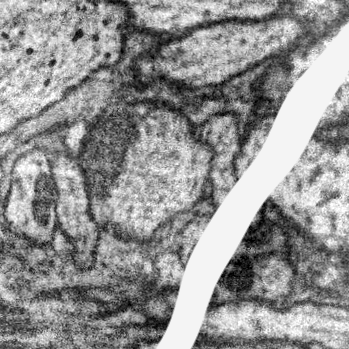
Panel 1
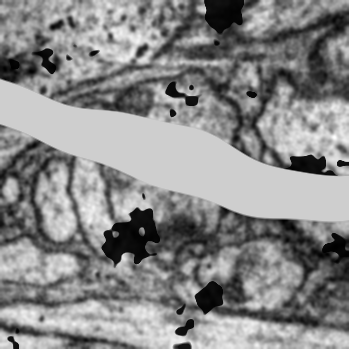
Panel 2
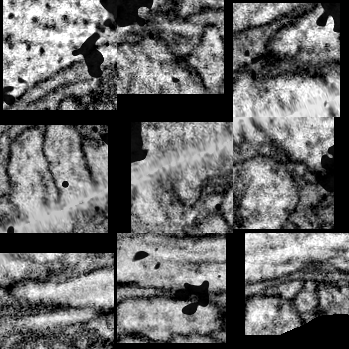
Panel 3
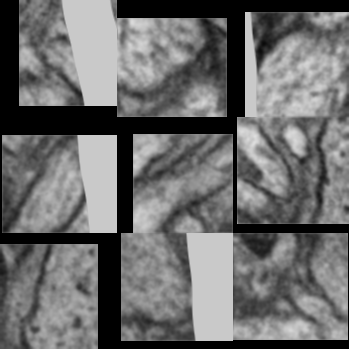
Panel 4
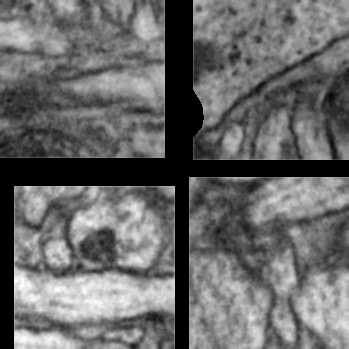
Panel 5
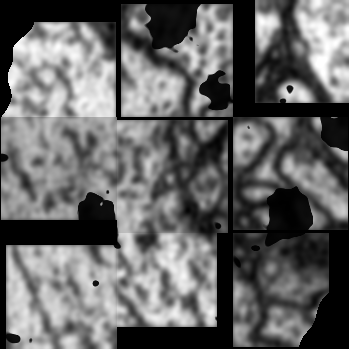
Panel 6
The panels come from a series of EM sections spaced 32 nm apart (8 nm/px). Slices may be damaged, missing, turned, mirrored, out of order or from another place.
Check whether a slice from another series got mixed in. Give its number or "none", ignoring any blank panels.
6

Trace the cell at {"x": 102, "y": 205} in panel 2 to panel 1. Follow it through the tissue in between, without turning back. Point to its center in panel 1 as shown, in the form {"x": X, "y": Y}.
{"x": 72, "y": 208}

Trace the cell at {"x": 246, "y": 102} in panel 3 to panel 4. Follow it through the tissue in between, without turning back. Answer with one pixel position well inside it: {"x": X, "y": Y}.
{"x": 136, "y": 42}

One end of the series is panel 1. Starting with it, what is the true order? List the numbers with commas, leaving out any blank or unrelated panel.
1, 4, 5, 3, 2

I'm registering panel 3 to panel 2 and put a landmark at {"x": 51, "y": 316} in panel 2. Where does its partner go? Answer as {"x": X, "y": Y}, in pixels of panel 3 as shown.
{"x": 62, "y": 292}

